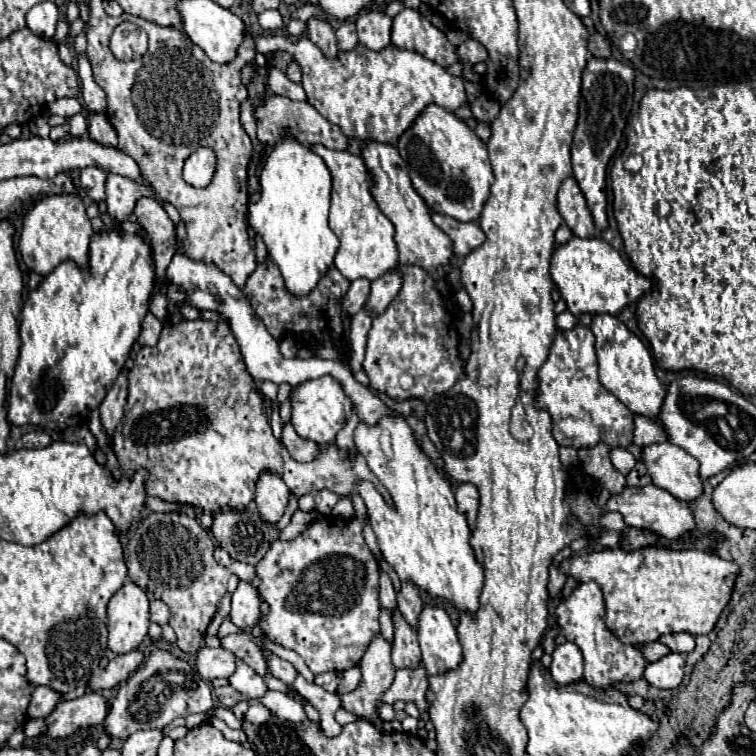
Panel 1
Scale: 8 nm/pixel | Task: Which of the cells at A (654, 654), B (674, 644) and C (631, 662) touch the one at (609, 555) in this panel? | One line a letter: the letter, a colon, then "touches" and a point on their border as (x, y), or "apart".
A: touches (649, 642)
B: touches (676, 632)
C: touches (605, 613)

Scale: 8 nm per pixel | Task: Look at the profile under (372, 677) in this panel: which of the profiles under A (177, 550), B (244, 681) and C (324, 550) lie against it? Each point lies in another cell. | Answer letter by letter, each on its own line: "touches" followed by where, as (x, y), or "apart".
A: apart
B: apart
C: touches (368, 645)

